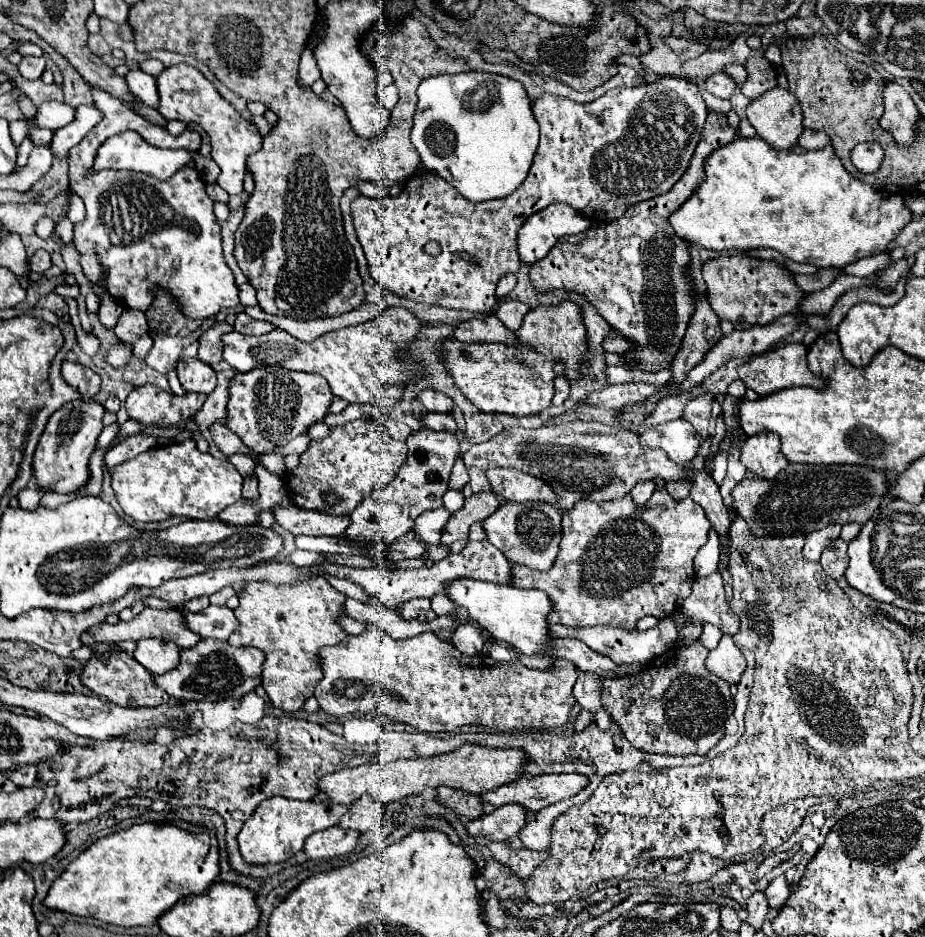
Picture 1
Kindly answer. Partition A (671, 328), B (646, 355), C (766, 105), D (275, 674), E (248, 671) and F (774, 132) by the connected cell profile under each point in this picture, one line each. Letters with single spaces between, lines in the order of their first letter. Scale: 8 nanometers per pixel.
A B
C F
D
E

